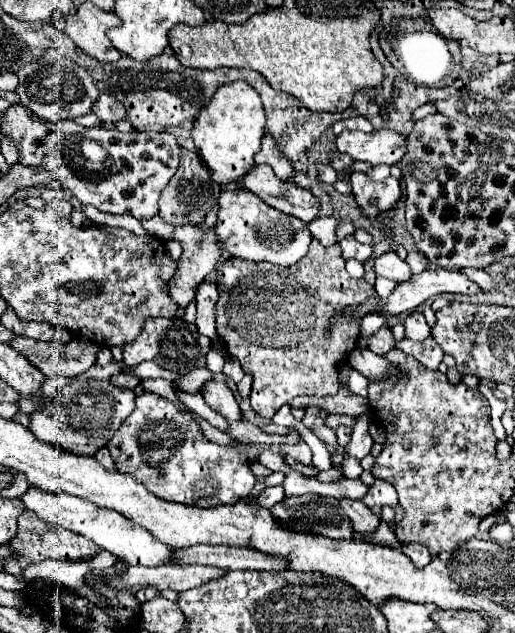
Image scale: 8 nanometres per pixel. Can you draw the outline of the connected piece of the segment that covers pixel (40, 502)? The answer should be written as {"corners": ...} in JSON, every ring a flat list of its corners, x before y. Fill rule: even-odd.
{"corners":[[29,488,27,494,21,496,21,500,25,508,33,510,41,520,57,524,61,528,67,528,93,540,99,548,113,552,119,560,123,560,129,566,173,566,177,548,165,546,165,542,153,538,153,534,149,534,143,526,133,526,133,522,129,522,125,516,113,510,101,510,99,506,93,506,93,502,85,502,71,494,49,494,37,488]]}

